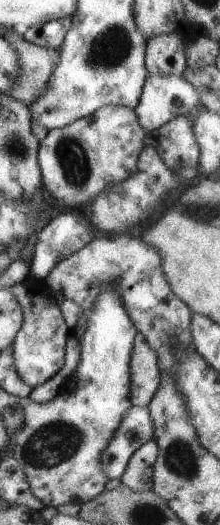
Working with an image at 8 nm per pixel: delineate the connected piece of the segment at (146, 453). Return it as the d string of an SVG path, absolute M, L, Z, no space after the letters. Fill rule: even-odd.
M155 438L150 439L130 457L125 471L122 473L122 483L132 490L153 490L153 466L159 459L160 449Z

